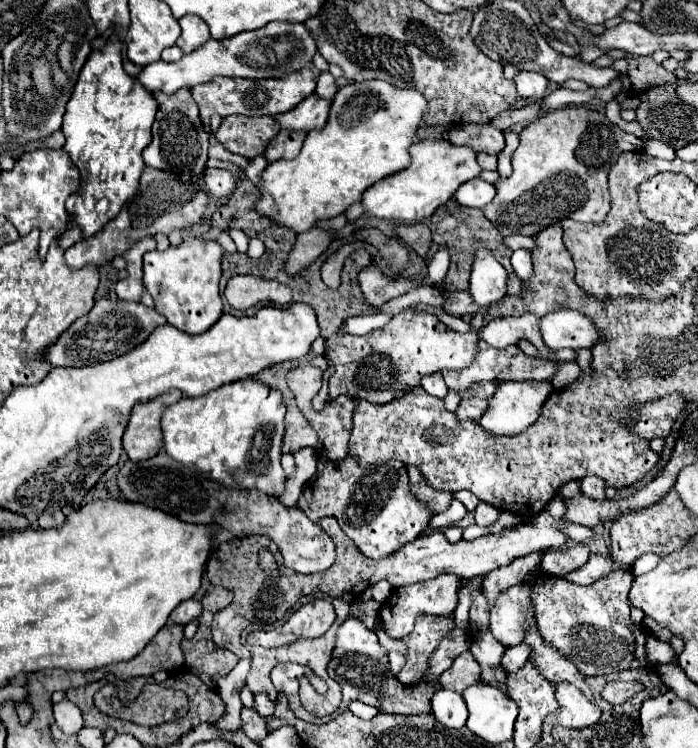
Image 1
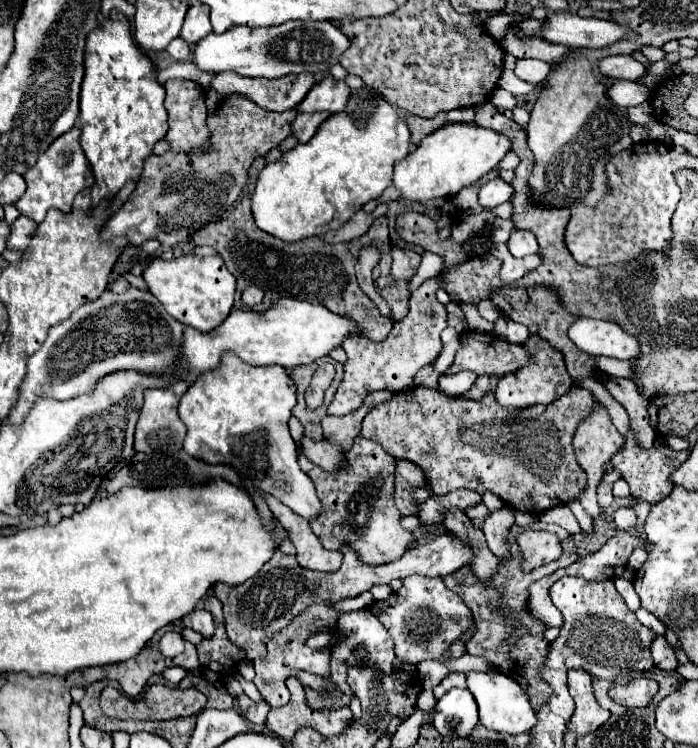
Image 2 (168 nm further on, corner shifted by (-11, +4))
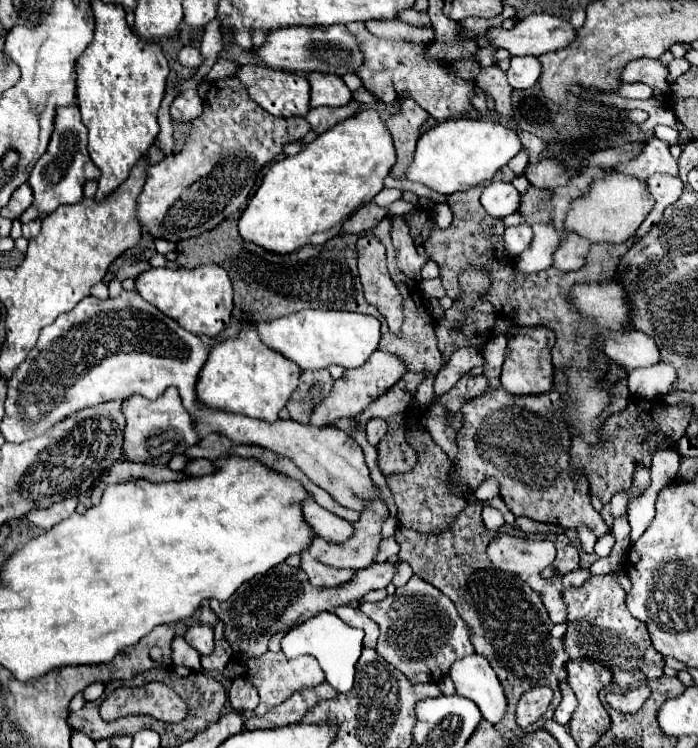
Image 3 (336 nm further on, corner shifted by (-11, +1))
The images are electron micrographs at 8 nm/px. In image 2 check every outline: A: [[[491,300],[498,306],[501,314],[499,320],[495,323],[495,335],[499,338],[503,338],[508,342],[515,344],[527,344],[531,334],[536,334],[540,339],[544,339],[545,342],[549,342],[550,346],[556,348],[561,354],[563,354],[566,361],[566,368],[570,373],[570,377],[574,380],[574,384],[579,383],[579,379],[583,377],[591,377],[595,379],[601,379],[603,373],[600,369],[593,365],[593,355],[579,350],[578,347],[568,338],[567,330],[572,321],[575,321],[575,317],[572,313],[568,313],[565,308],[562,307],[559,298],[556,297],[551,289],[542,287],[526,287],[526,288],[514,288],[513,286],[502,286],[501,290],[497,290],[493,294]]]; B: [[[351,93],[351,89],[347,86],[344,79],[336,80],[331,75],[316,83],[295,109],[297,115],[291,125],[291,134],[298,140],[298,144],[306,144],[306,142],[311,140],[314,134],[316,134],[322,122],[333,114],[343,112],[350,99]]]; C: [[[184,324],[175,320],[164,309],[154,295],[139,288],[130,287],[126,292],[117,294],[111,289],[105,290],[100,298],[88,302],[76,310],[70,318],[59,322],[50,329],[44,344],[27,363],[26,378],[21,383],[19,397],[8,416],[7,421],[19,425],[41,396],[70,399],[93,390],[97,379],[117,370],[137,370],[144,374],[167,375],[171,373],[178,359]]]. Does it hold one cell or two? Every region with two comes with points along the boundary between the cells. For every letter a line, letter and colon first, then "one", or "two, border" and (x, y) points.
A: two, border (503, 316), (505, 315), (521, 323), (530, 334)
B: two, border (297, 113), (327, 112), (330, 115)
C: one

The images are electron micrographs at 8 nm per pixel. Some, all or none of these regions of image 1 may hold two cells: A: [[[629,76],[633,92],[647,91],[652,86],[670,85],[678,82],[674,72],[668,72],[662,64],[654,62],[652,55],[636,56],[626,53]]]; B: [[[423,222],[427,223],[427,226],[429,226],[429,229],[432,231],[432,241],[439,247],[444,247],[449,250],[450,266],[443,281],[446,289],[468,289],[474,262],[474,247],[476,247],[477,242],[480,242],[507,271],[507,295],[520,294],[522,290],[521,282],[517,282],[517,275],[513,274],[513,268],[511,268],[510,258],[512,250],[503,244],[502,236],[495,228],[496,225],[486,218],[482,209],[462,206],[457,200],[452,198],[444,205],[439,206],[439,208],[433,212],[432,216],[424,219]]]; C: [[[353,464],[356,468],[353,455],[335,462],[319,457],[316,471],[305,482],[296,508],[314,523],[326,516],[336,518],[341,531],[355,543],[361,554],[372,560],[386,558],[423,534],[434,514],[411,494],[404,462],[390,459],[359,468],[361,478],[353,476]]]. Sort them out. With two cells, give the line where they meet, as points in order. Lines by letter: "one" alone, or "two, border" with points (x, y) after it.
A: one
B: one
C: one

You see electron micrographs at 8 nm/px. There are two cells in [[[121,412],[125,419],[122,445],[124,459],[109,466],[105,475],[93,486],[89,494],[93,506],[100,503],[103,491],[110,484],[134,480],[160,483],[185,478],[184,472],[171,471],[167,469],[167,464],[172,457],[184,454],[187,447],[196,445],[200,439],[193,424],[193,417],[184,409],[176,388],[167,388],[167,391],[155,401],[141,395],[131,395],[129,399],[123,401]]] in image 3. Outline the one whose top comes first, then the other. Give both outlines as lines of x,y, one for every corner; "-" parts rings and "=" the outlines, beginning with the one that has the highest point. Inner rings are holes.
167,388
155,401
141,395
131,395
123,401
121,412
125,419
122,452
127,461
167,466
172,457
184,454
187,447
196,445
200,439
193,424
193,417
184,409
176,388
=
123,459
109,466
105,475
93,486
89,497
92,505
96,506
101,501
103,491
110,484
120,484
134,480
146,480
160,483
181,480
183,478
185,478
184,472
171,471
167,469
167,466
152,466

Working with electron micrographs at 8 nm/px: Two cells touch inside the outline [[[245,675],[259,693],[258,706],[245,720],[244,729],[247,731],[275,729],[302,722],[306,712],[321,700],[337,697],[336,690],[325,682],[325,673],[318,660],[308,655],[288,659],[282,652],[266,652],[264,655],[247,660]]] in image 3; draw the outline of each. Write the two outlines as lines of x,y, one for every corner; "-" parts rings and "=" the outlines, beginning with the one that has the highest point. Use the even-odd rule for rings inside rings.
266,652
264,655
247,660
245,675
259,693
259,704
254,708
253,716
264,716
275,705
280,705
289,699
293,693
305,688
316,688
321,683
325,683
325,673
315,657
303,655
288,659
282,652
=
328,682
321,683
316,688
305,688
293,693
280,705
275,705
264,716
248,715
244,729
255,731
258,729
275,729
283,725
293,725
302,722
306,712
315,707
321,700
331,700
337,697
337,692

